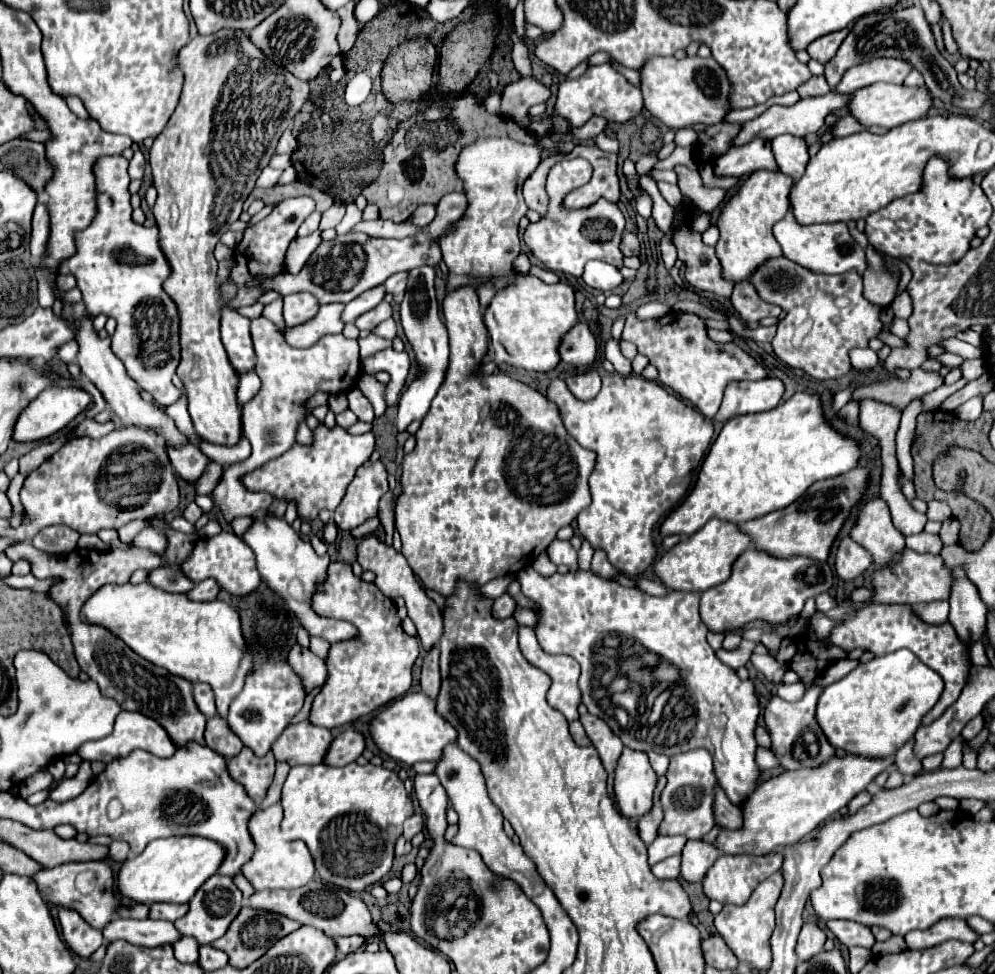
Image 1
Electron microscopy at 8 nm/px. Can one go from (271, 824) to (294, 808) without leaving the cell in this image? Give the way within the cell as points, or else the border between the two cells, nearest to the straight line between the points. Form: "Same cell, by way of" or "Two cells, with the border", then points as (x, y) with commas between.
Two cells, with the border (280, 803), (284, 812), (284, 818), (281, 822), (281, 836), (287, 842), (303, 841), (307, 845), (315, 863), (315, 878)

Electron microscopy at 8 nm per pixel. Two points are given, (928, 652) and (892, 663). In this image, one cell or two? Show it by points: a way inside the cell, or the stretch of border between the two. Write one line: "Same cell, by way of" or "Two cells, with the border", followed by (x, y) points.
Two cells, with the border (875, 657), (886, 656), (902, 649), (909, 649), (925, 664), (928, 664), (935, 670), (937, 674), (941, 675), (944, 689)

